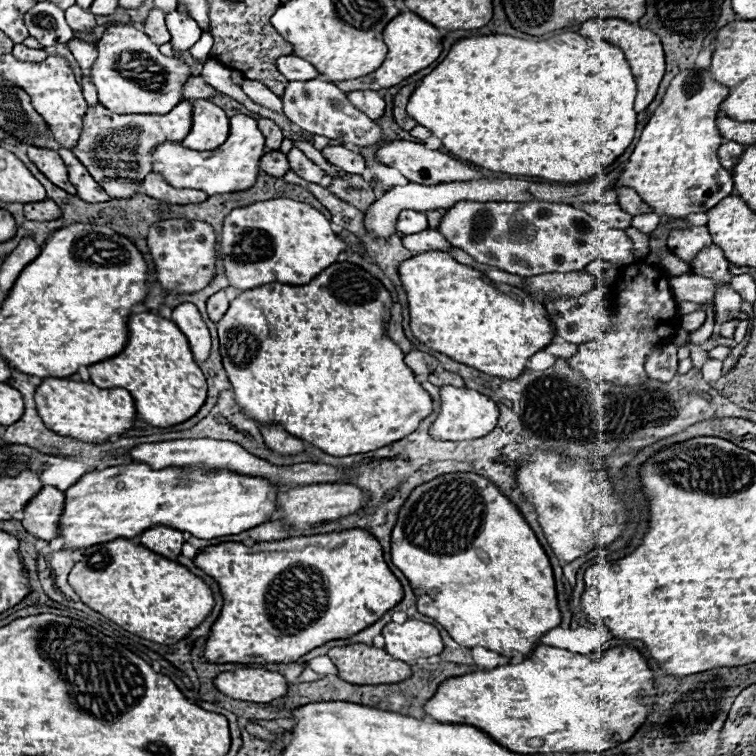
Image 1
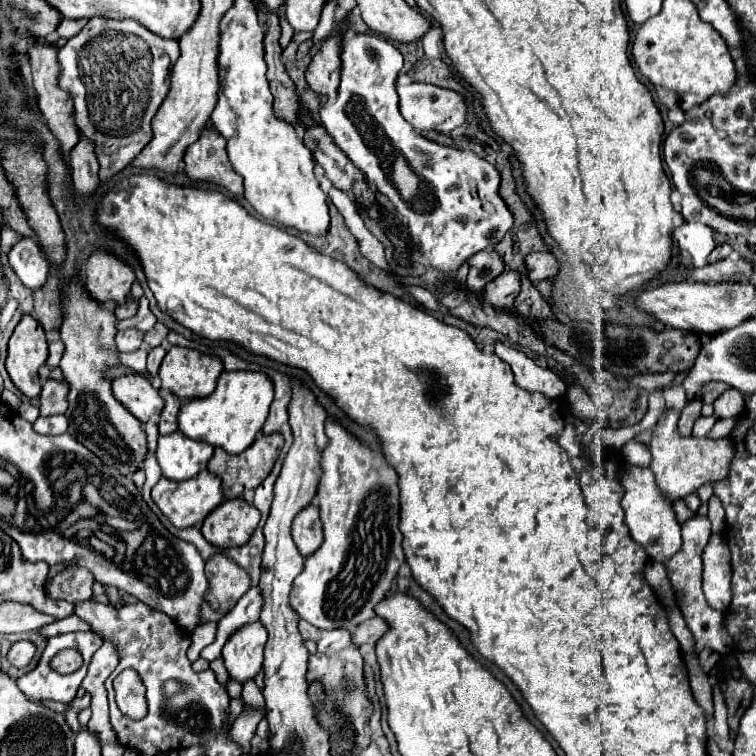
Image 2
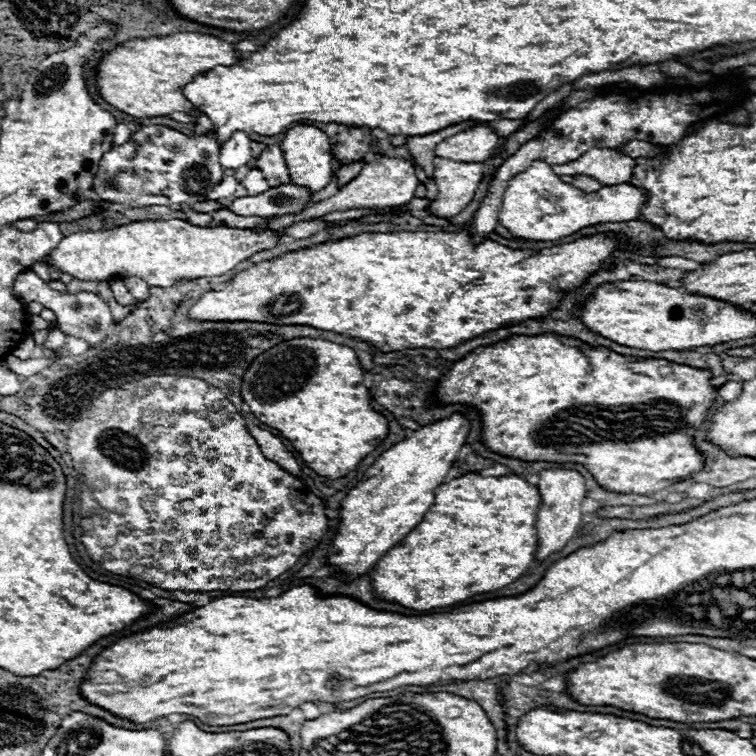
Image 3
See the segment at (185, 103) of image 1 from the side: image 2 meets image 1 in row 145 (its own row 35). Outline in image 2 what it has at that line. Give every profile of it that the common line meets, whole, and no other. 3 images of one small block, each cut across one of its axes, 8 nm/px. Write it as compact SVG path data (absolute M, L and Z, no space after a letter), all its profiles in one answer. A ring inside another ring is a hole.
M94 18L66 42L64 48L58 48L60 78L58 86L70 94L74 100L74 120L78 130L94 144L98 164L100 164L100 182L112 180L120 170L124 170L140 150L150 142L152 128L150 120L156 114L158 106L170 90L170 72L172 62L180 56L178 40L162 40L162 36L140 26L136 20L102 20Z

